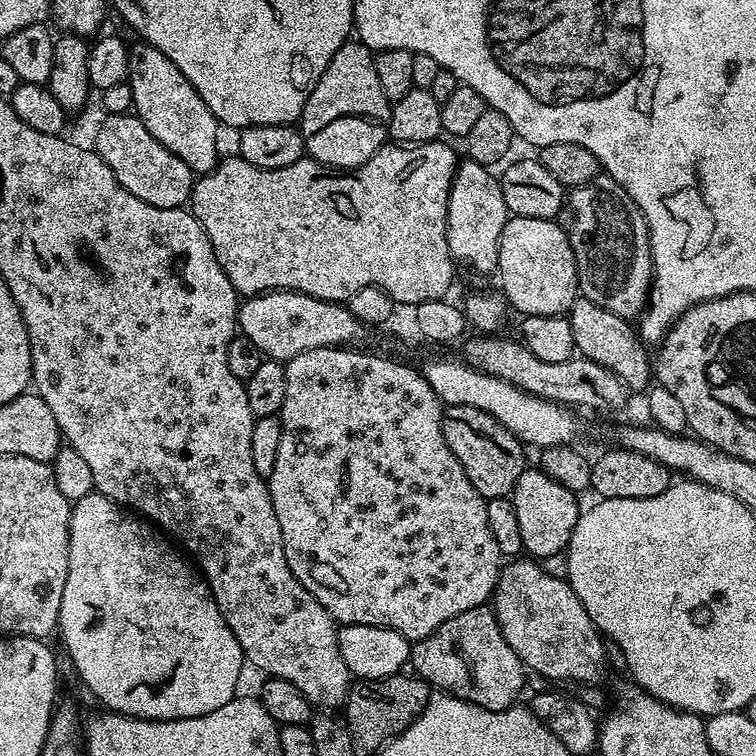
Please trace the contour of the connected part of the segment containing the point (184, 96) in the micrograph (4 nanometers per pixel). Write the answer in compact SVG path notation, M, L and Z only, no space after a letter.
M147 42L139 43L133 43L128 53L126 81L132 91L134 115L140 119L142 126L146 126L146 130L150 130L150 134L154 134L154 138L158 138L158 142L162 142L162 146L166 146L166 150L170 150L170 154L182 158L193 174L209 172L222 156L221 125L214 114L210 114L210 106L202 102L202 94L194 90L186 74L182 74L182 70L178 70L178 66L162 54L162 50Z

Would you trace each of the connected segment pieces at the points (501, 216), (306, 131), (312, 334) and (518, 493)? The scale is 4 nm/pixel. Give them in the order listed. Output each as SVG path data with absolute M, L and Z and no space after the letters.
M467 158L461 159L456 165L456 176L452 180L448 203L448 255L457 265L465 264L476 272L490 272L490 274L496 272L502 230L510 218L497 173L492 172L495 171L489 170L483 164Z
M349 42L340 47L338 54L330 58L330 66L318 78L318 86L306 98L298 127L304 137L304 150L311 159L337 170L360 168L389 139L388 123L392 117L392 104L382 94L382 82L378 82L378 70L374 70L376 61L373 49L359 42Z
M283 290L247 297L238 308L238 328L242 335L250 338L250 342L254 342L254 346L258 346L258 350L264 352L267 359L281 362L293 360L294 357L306 350L355 345L357 343L355 340L362 339L366 332L365 325L361 324L360 320L343 303L319 300L301 292L285 292Z
M528 466L522 474L518 474L518 482L514 482L510 499L518 514L522 546L529 557L543 558L567 549L570 534L574 534L574 526L582 511L582 504L576 501L579 500L577 493L566 490L562 482L554 482L554 478L550 478L539 467Z

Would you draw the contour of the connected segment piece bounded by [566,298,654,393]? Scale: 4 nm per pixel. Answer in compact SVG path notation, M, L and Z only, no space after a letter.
M577 298L566 315L574 330L574 342L579 355L598 362L598 366L606 366L606 370L614 373L625 388L633 393L643 393L649 387L654 376L654 364L650 359L649 349L629 321L618 314L610 314L610 310L602 310L602 306L583 298Z

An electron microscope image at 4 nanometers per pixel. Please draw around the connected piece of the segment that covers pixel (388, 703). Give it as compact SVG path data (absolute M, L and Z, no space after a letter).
M415 674L404 675L387 676L381 680L357 679L348 689L348 698L342 705L342 716L357 753L379 753L388 741L401 736L422 714L428 704L430 686Z

